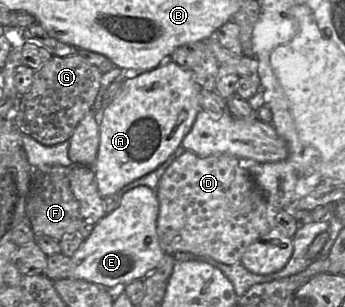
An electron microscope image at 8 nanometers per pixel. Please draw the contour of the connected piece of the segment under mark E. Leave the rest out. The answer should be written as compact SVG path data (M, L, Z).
M139 186L127 191L122 195L119 206L95 224L92 233L71 257L72 268L70 278L67 279L80 279L108 289L122 288L134 280L143 280L160 265L166 255L161 249L157 234L158 215L159 200L155 190Z

